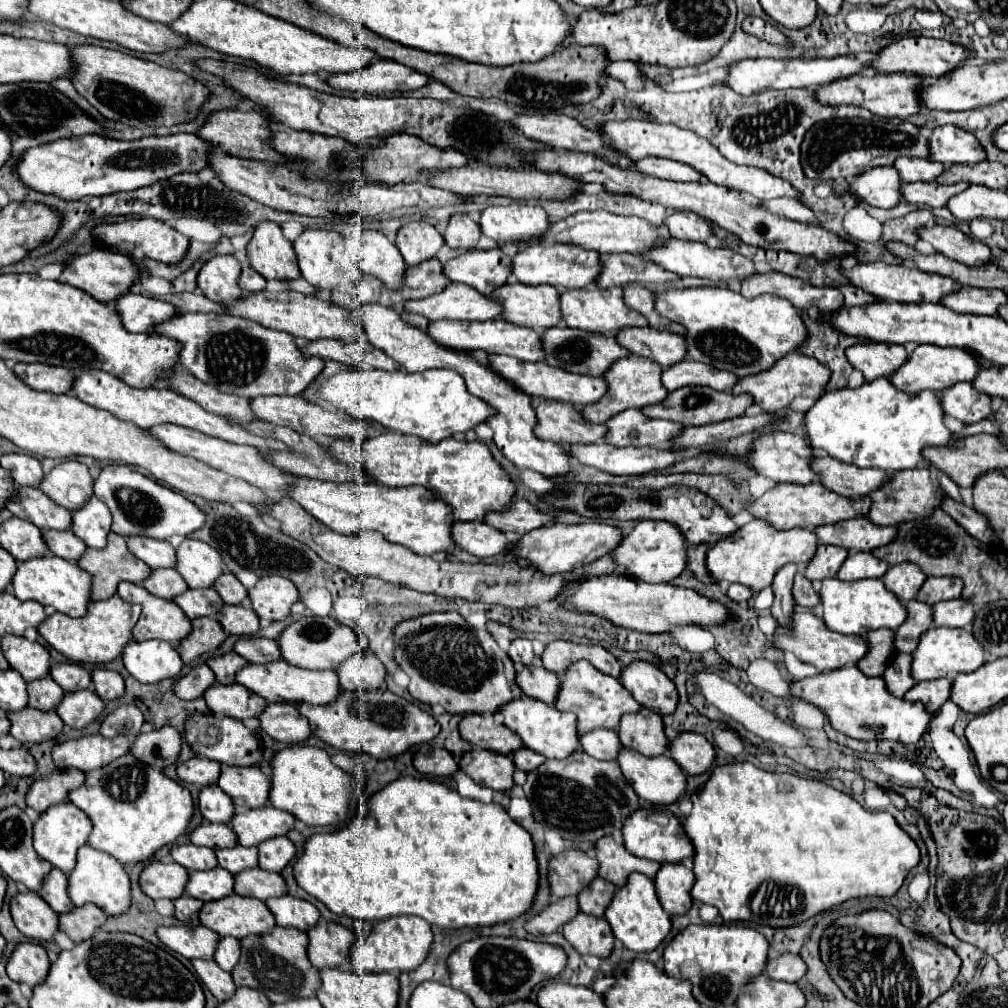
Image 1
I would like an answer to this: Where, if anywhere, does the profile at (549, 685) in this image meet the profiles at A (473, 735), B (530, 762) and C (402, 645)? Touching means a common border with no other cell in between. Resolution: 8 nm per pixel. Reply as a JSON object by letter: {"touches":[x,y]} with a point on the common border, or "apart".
{"A":"apart","B":"apart","C":{"touches":[517,683]}}

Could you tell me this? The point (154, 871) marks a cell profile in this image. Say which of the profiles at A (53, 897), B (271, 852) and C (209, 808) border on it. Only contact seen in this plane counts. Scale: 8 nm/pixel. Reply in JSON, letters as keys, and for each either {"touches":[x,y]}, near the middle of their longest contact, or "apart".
{"A":"apart","B":"apart","C":"apart"}

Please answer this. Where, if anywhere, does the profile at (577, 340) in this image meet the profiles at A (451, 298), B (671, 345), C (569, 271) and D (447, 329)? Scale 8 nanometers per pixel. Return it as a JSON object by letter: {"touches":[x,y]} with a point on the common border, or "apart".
{"A":"apart","B":{"touches":[621,345]},"C":"apart","D":{"touches":[543,347]}}

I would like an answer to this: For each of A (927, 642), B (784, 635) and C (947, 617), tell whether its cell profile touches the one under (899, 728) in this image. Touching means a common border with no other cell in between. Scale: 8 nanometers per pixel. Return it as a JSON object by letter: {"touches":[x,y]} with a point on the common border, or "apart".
{"A":"apart","B":{"touches":[838,668]},"C":"apart"}

